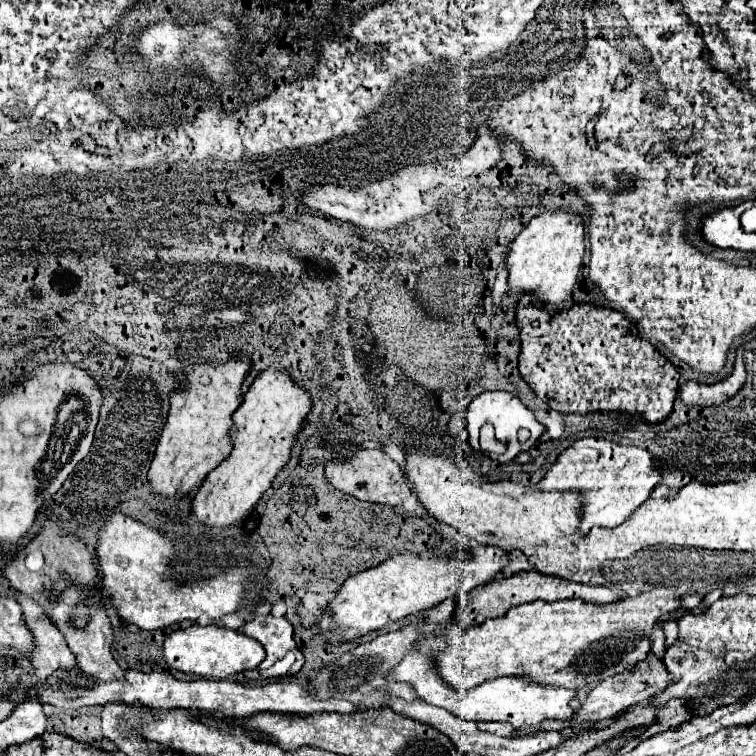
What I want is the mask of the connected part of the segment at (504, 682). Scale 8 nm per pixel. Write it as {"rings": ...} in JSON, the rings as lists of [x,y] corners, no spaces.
{"rings":[[[432,635],[432,639],[420,639],[420,647],[412,651],[412,655],[406,655],[404,661],[398,667],[394,667],[394,671],[388,675],[388,679],[394,677],[396,681],[410,683],[422,701],[442,707],[448,713],[458,715],[466,721],[508,721],[512,723],[514,729],[520,729],[520,727],[536,727],[546,719],[568,721],[572,717],[574,711],[568,703],[576,695],[574,689],[528,683],[520,677],[492,679],[490,683],[482,683],[480,687],[474,687],[472,691],[466,691],[462,695],[452,691],[450,687],[444,687],[444,681],[432,669],[432,655],[442,649],[444,649],[444,639],[440,637]]]}

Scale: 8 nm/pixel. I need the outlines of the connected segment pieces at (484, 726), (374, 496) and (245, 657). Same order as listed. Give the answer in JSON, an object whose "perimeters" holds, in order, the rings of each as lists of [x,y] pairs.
{"perimeters":[[[[478,723],[478,727],[482,731],[490,731],[496,735],[512,735],[512,731],[514,731],[508,723]]],[[[358,449],[350,461],[326,463],[326,479],[342,493],[352,495],[360,501],[402,505],[414,491],[406,481],[404,471],[382,451],[382,449]]],[[[192,625],[188,629],[172,631],[164,641],[166,663],[182,673],[200,675],[206,679],[226,679],[246,669],[256,669],[264,661],[264,649],[252,637],[230,631],[218,625]]]]}

